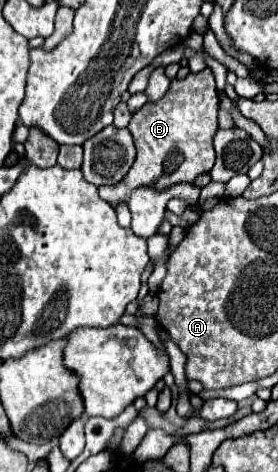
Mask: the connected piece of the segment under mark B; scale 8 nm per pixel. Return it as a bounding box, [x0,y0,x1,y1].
[99,69,219,207]

